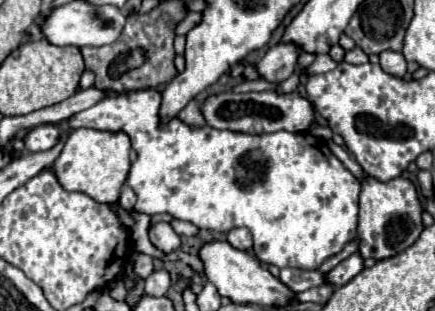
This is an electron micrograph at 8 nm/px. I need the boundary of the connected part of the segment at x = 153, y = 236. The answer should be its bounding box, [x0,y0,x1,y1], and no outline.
[149,221,181,253]

